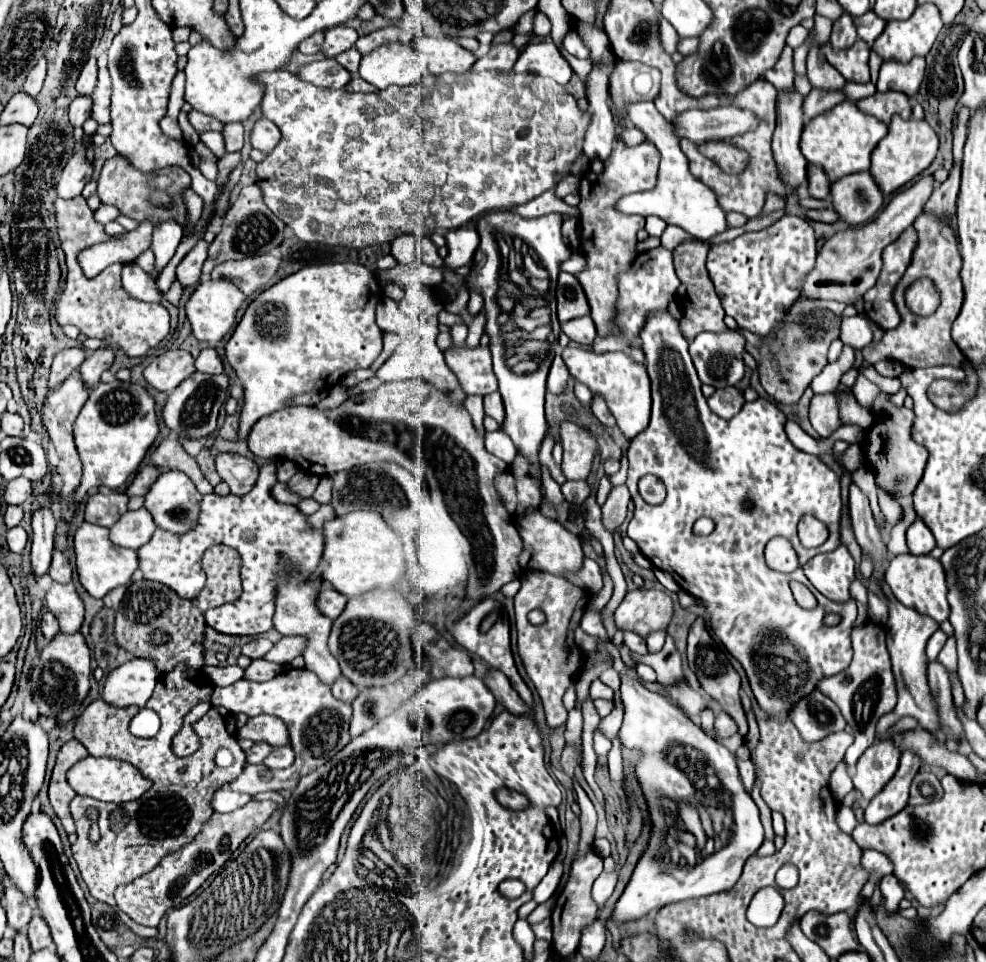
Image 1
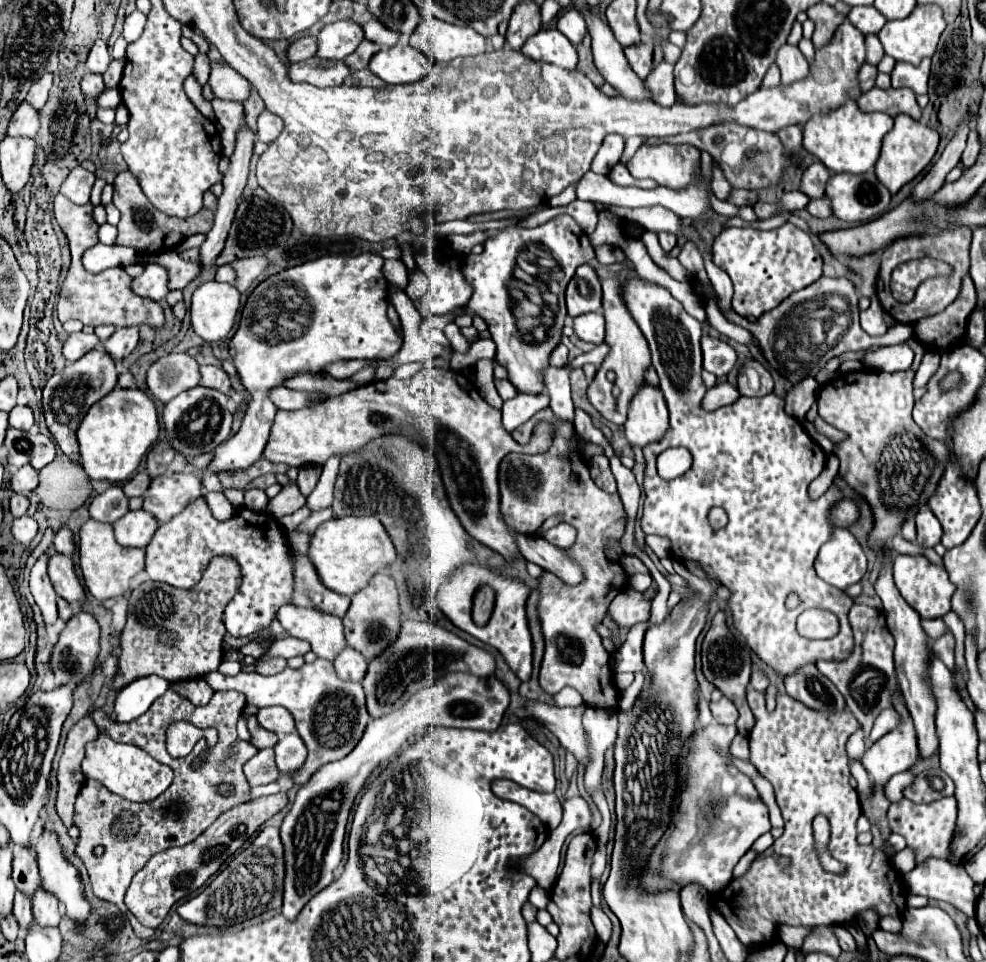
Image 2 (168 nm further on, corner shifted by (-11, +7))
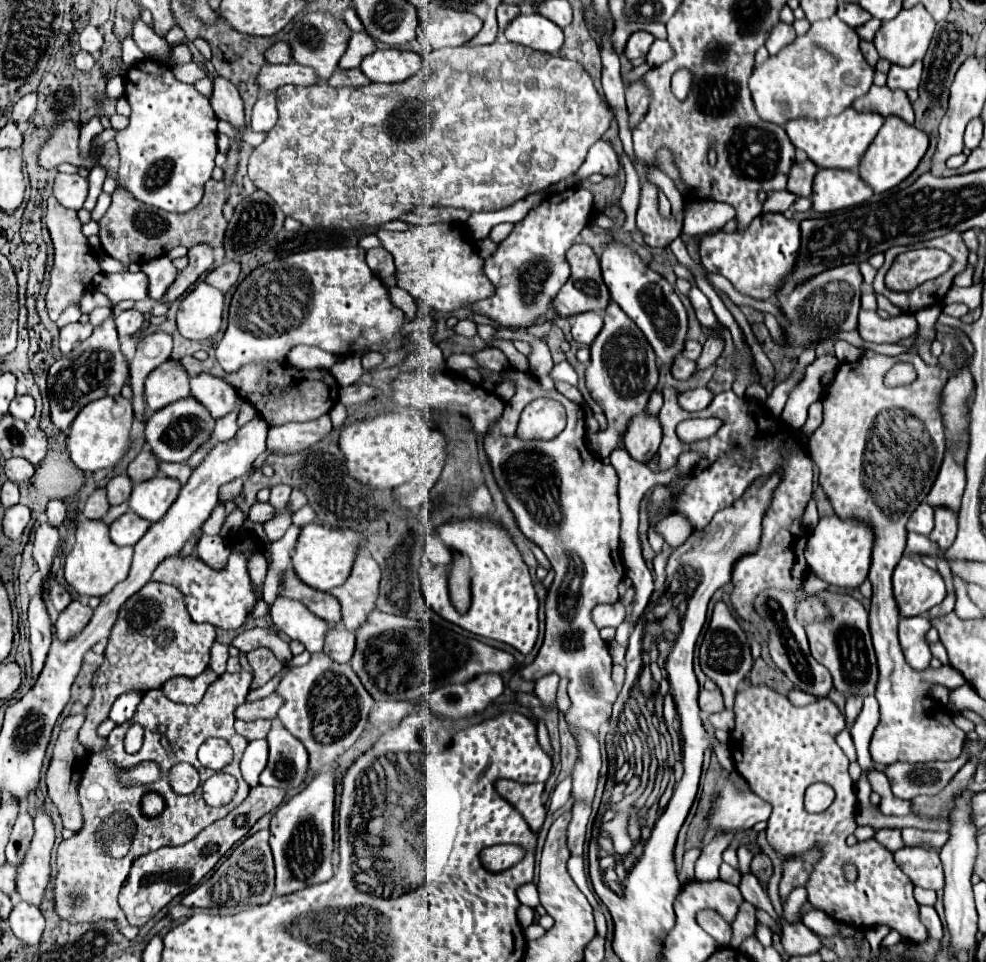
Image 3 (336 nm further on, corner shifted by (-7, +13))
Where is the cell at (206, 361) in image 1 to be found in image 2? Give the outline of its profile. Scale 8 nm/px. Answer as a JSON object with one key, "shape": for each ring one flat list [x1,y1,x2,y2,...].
{"shape":[[203,365,201,367,201,383,207,387,215,387,223,393,231,391,229,375,223,371,223,367,217,367,217,365]]}

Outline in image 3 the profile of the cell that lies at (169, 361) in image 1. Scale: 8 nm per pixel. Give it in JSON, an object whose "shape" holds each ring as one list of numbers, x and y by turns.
{"shape":[[165,361,145,381,145,401,149,411,163,409,189,395,189,375,179,361]]}

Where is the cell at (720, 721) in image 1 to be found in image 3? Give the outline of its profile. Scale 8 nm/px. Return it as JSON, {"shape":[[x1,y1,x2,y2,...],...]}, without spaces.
{"shape":[[701,689,701,691,699,691,699,707,701,707,701,711,705,711,705,713,723,711,725,705,723,705,721,691,719,691,719,689,715,689,715,691,705,691,705,689]]}

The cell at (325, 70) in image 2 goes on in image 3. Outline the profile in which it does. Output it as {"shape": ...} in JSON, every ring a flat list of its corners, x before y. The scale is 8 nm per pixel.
{"shape":[[287,63,287,65,263,65,255,83,261,91,275,91,283,85,311,85,319,81,315,71,309,67]]}

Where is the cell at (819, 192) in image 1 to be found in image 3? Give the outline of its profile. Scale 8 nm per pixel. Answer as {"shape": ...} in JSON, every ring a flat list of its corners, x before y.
{"shape":[[795,161,791,171,789,171,789,181,787,181,787,191,795,193,797,197,811,197,811,185,813,185,813,177,817,173,817,167,813,165,813,161]]}

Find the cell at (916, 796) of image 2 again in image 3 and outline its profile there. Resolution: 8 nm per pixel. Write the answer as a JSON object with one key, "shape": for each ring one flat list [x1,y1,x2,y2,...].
{"shape":[[965,755,955,761,933,763,893,763,883,769,895,797,913,799,917,795,937,795,965,765]]}

